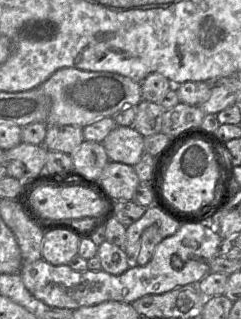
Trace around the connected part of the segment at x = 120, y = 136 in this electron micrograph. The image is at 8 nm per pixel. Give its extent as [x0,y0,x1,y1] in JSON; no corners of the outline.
[102,126,144,166]

